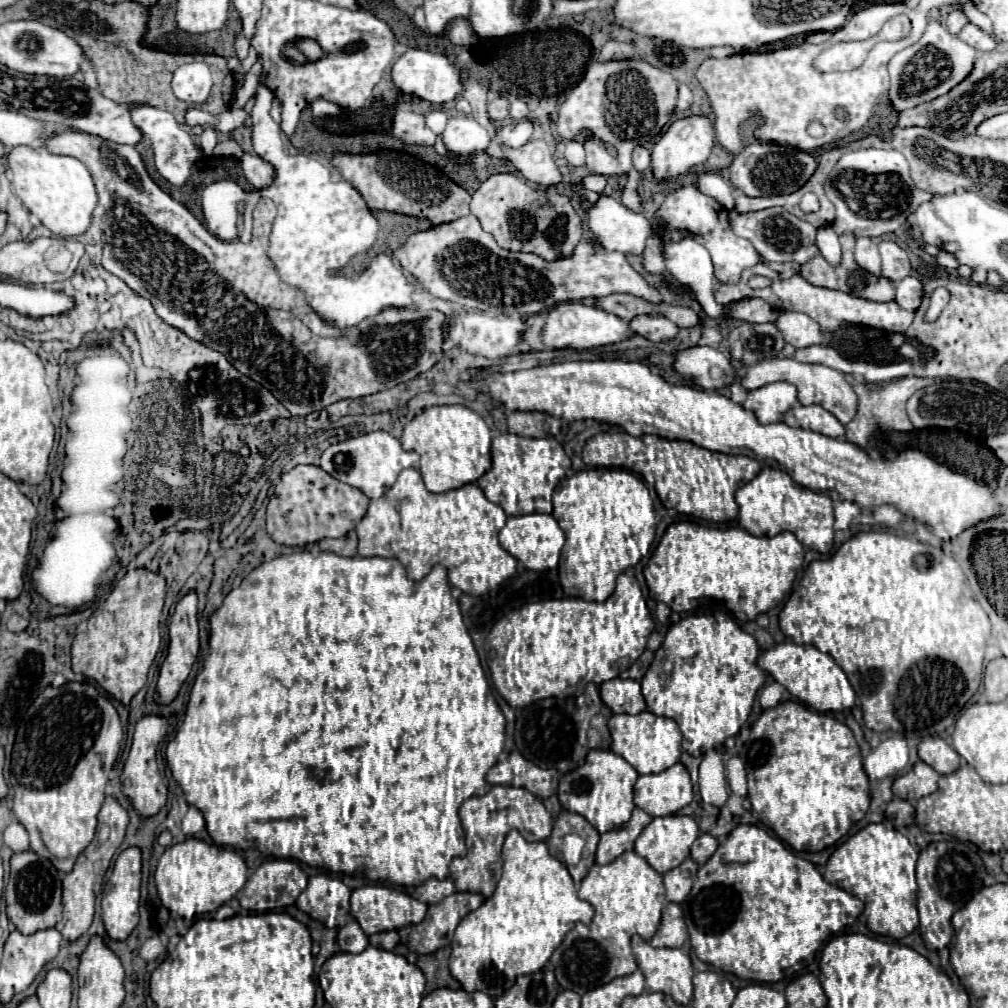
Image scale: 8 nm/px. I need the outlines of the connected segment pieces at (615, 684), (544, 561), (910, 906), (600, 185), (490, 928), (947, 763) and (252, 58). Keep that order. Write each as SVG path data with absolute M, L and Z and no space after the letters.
M613 678L601 684L601 700L613 714L639 714L645 710L641 684L635 680Z
M525 514L525 516L507 518L505 528L499 532L499 542L513 558L523 562L527 569L543 572L543 570L557 568L565 534L551 514Z
M869 824L837 846L825 866L823 878L863 900L863 914L867 916L867 926L871 932L899 940L909 936L919 926L915 884L917 856L917 850L901 832L887 828L885 824Z
M589 174L587 178L583 178L583 186L585 186L587 190L591 190L591 192L597 192L597 194L601 194L601 192L603 192L605 184L607 184L607 178L605 178L605 176Z
M513 830L503 844L503 876L493 896L487 898L475 912L467 914L455 930L449 958L451 976L459 980L463 990L469 994L485 992L491 998L499 998L515 984L517 976L539 972L563 942L565 934L577 922L589 924L591 918L593 906L577 898L573 878L569 876L567 868L549 854L545 842L525 842L525 838Z
M939 736L921 740L919 758L939 774L953 774L961 764L961 756Z
M250 47L249 54L245 60L239 60L237 56L233 56L233 58L227 60L227 64L229 64L229 70L231 70L231 72L235 72L235 74L247 74L256 60L257 52L253 47Z

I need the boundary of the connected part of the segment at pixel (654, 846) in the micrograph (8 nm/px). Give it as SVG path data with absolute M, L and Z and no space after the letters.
M691 816L655 818L635 840L635 852L645 858L653 870L665 874L689 858L691 844L697 836L699 828Z

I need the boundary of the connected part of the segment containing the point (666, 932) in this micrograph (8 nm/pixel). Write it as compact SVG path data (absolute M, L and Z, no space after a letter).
M667 904L661 916L661 926L651 938L651 944L657 948L681 948L687 942L687 926L679 904Z

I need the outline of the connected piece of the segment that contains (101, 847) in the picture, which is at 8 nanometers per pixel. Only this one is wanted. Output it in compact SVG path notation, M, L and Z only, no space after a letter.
M105 798L105 804L97 816L99 826L97 826L97 834L93 838L93 842L81 852L81 856L77 858L73 870L63 878L63 918L61 922L55 926L65 942L75 942L81 934L85 934L91 926L93 920L93 910L95 910L95 892L101 890L105 872L111 864L111 858L115 854L115 850L121 846L123 838L125 838L125 828L129 824L129 816L127 812L121 808L121 804L115 798Z

